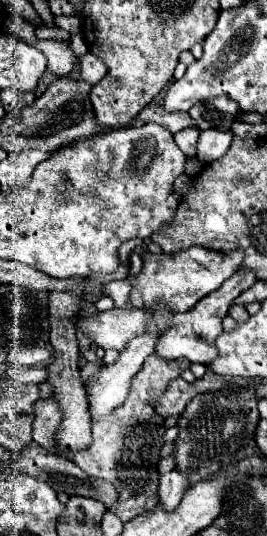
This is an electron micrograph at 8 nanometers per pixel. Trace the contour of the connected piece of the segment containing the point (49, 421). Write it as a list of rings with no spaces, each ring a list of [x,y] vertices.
[[[39,400],[35,403],[35,412],[37,418],[33,422],[32,438],[43,448],[47,448],[49,452],[55,452],[55,430],[61,422],[61,412],[55,400]]]

